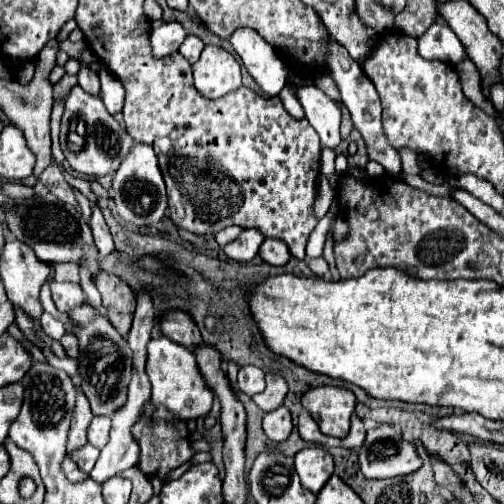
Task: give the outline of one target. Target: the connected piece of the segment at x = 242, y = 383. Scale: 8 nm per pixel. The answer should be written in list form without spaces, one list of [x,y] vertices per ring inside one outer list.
[[[243,366],[239,368],[239,390],[245,392],[247,396],[255,396],[265,388],[265,372],[257,366]]]

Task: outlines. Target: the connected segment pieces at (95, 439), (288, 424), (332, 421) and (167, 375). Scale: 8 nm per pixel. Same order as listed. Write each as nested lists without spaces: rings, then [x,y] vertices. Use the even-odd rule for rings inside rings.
[[[93,418],[87,432],[89,444],[101,450],[109,440],[109,428],[111,428],[111,418]]]
[[[279,406],[273,412],[267,412],[263,418],[263,430],[267,434],[267,438],[271,438],[273,442],[283,442],[287,440],[287,436],[293,430],[293,422],[291,422],[291,414],[285,406]]]
[[[321,386],[301,396],[303,408],[313,416],[323,434],[345,438],[349,434],[349,418],[355,410],[355,394],[339,386]]]
[[[167,336],[153,338],[149,342],[147,374],[149,374],[151,386],[153,386],[151,400],[155,404],[167,406],[177,418],[183,418],[183,420],[193,420],[193,418],[201,418],[201,416],[209,414],[209,410],[213,406],[213,392],[197,368],[195,354],[191,350],[187,350],[185,346],[171,342]]]

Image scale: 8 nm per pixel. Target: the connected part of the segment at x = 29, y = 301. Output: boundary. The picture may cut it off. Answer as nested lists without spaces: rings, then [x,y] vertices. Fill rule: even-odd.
[[[23,242],[5,244],[1,280],[11,304],[21,308],[29,318],[39,320],[43,314],[39,290],[49,280],[49,268],[31,254],[29,246],[23,246]]]

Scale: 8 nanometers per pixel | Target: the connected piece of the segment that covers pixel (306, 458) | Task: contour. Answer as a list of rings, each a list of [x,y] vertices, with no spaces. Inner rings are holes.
[[[321,446],[303,448],[295,454],[295,468],[301,484],[313,494],[317,494],[333,474],[333,458]]]

